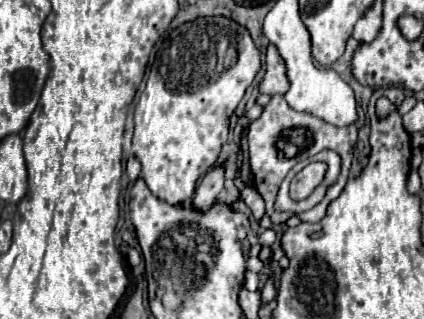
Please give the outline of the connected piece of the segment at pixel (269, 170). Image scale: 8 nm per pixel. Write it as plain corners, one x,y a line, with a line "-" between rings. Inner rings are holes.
272,96
270,104
264,108
262,116
258,120
254,120
248,128
248,144
250,144
248,152
250,152
250,166
254,172
254,186
266,202
266,214
270,216
272,224
282,224
292,216
290,212
274,210
278,188
282,184
282,178
288,174
288,170
294,164
298,164
300,160
306,160
308,156
314,156
324,148
334,150
342,156
342,174
340,174
340,180
336,182
336,194
340,194
348,180
348,172
350,172
350,164
352,164
352,148
354,148
356,140
358,140
356,126
336,128
312,114
292,110
286,104
284,96

